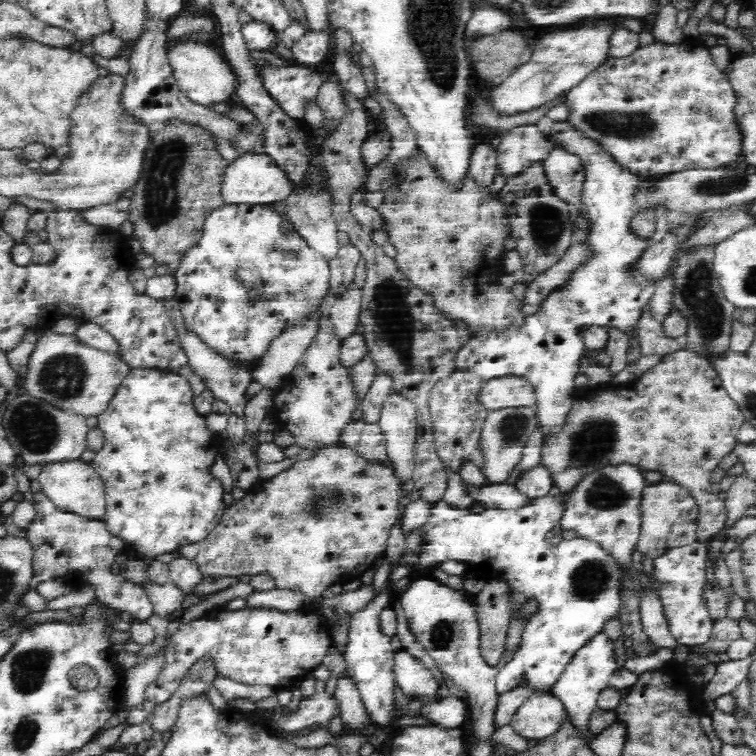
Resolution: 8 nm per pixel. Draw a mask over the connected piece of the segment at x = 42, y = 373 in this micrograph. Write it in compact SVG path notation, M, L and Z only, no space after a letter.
M48 327L45 333L37 338L35 349L31 352L28 361L28 370L25 374L25 392L53 404L60 410L74 412L89 417L98 416L106 410L112 397L116 394L123 378L130 372L130 367L122 358L110 353L86 346L78 341L76 335L63 335Z

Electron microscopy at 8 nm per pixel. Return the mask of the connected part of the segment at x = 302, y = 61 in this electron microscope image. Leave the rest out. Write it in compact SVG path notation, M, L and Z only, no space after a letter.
M310 30L290 48L294 59L290 64L309 68L324 62L333 45L331 32L314 33Z

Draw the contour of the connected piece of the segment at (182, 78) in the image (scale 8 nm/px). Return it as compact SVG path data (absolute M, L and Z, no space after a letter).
M182 40L170 44L167 58L179 90L192 102L210 107L230 100L236 91L237 83L230 65L207 43Z

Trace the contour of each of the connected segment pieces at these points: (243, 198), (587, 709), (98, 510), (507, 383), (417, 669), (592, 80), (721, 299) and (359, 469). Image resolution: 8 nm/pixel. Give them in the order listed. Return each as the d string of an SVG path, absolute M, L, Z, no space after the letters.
M265 153L243 154L224 168L220 190L226 205L256 206L286 199L292 193L292 185L285 172Z
M600 633L574 653L564 672L551 686L551 694L563 702L570 725L574 727L574 732L578 733L578 737L582 737L582 742L588 749L591 749L589 746L592 745L593 738L596 736L589 727L591 714L597 709L597 698L600 691L609 686L609 678L615 671L613 643L603 633Z
M78 458L45 465L42 466L37 480L42 487L42 493L50 498L60 511L102 522L102 518L106 514L106 486L91 463L85 463Z
M518 376L496 377L485 381L479 398L489 411L535 404L533 384Z
M402 649L396 650L393 657L395 684L410 698L410 702L416 700L418 704L424 706L440 700L437 698L437 692L441 683L422 664L422 661L416 660Z
M687 39L680 45L663 44L655 42L649 46L638 48L636 52L624 58L608 58L597 70L594 70L585 80L574 86L566 93L564 104L567 106L567 124L572 129L595 140L601 148L612 156L624 169L644 177L661 177L665 174L672 174L694 169L717 169L726 167L729 163L738 159L742 151L742 144L739 139L738 125L734 120L734 104L736 97L733 87L730 85L724 72L720 71L714 64L713 58L699 39Z
M715 246L698 247L677 258L673 272L673 308L686 319L686 346L684 349L700 355L711 362L719 359L730 349L732 312L735 306L724 297L718 277L713 269Z
M340 442L331 443L314 450L314 458L295 462L275 476L261 480L241 500L234 500L218 526L199 542L200 550L193 562L202 578L268 574L279 589L296 590L316 598L332 584L360 579L384 555L390 532L401 518L401 487L392 463L367 459Z

